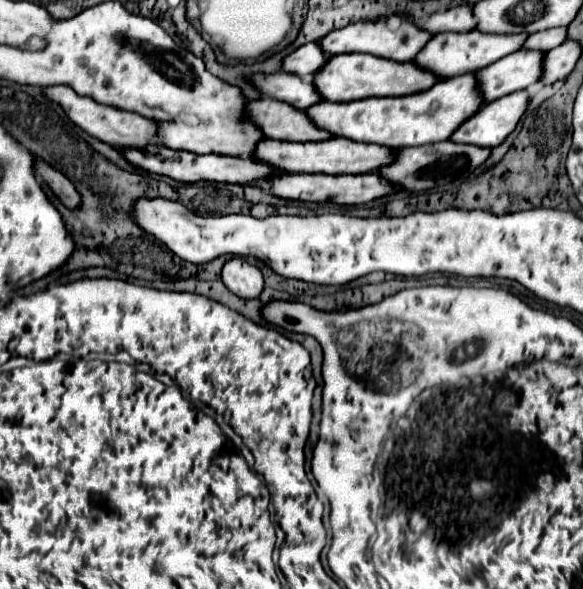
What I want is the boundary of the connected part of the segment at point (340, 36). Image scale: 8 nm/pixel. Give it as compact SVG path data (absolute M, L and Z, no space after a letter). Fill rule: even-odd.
M379 19L377 23L353 23L349 27L331 31L329 35L321 37L317 41L317 45L329 55L369 53L369 55L375 55L375 57L383 57L383 59L405 63L405 61L411 61L417 55L417 51L421 51L421 47L425 47L427 39L431 39L431 35L425 35L425 31L417 31L417 25L411 19L405 19L403 25L397 31L385 29L385 19Z

